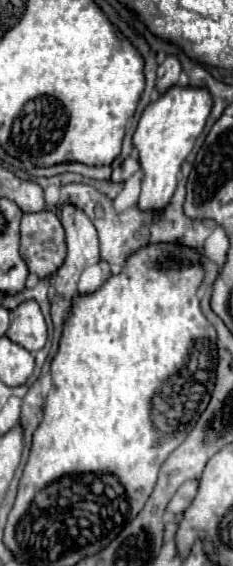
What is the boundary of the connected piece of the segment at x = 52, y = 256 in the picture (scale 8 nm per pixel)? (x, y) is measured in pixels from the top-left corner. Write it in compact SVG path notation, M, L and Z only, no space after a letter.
M53 211L25 213L21 219L21 257L39 279L51 277L65 261L65 233Z

